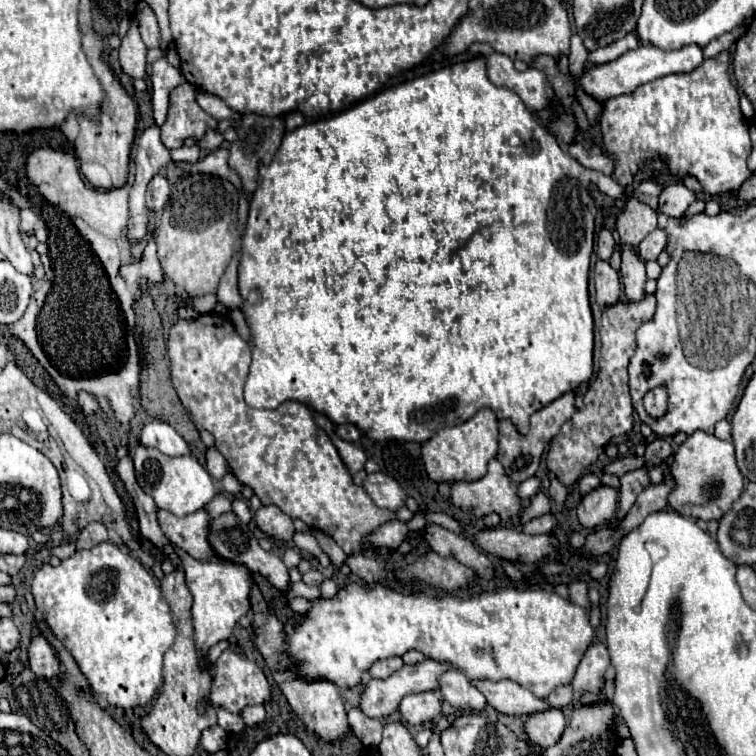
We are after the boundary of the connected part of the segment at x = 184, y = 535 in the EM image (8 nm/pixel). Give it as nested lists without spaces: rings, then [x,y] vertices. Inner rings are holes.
[[[157,510],[157,520],[159,520],[163,534],[169,538],[169,542],[173,546],[179,546],[193,558],[217,560],[217,558],[211,558],[211,550],[207,550],[209,516],[205,510],[187,514],[183,518],[179,518],[167,510]]]

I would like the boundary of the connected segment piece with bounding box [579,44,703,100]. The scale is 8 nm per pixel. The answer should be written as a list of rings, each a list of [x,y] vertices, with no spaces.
[[[697,44],[691,46],[683,46],[679,50],[661,50],[657,46],[639,46],[635,50],[625,52],[623,56],[619,56],[613,62],[601,64],[601,66],[591,66],[579,80],[579,86],[591,94],[595,100],[609,100],[611,96],[621,96],[627,92],[633,92],[637,86],[647,84],[655,78],[667,76],[667,74],[687,74],[693,72],[699,64],[703,62],[703,48]]]

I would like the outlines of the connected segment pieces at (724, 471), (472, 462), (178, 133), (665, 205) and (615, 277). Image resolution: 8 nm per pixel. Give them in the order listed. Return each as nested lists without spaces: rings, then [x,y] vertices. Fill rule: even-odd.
[[[701,430],[679,446],[669,464],[669,474],[675,482],[669,494],[669,506],[685,518],[703,518],[705,522],[721,520],[743,492],[743,476],[735,462],[733,442],[723,442]]]
[[[481,408],[471,420],[439,430],[429,442],[423,444],[421,456],[425,470],[435,482],[479,480],[487,472],[487,462],[497,454],[497,428],[499,420],[491,408]]]
[[[185,82],[171,92],[167,122],[161,126],[161,142],[173,150],[181,148],[183,140],[193,136],[201,138],[207,128],[215,128],[217,120],[199,108],[195,102],[197,90]]]
[[[671,184],[661,192],[657,212],[667,214],[671,218],[681,218],[693,200],[695,200],[695,194],[687,190],[685,184]]]
[[[597,260],[595,264],[595,300],[599,308],[613,306],[621,300],[621,284],[619,284],[619,274],[603,260]]]

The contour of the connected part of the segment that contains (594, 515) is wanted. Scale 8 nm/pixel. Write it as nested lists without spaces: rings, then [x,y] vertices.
[[[609,486],[595,488],[581,500],[577,508],[581,526],[593,530],[609,524],[615,518],[617,502],[619,502],[619,492],[615,488],[609,488]]]

